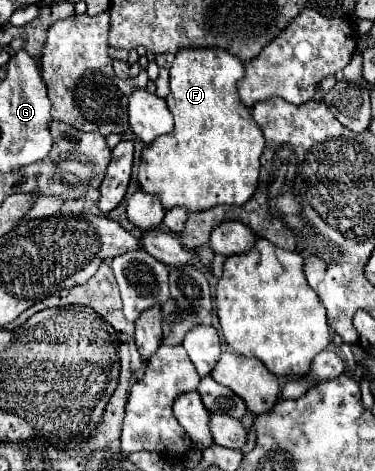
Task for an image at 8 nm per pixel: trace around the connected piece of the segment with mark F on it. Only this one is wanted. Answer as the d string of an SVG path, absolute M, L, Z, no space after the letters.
M187 48L175 54L171 66L169 110L175 116L175 128L155 138L141 152L137 180L143 192L159 196L165 210L183 206L187 212L203 212L217 204L245 204L259 182L259 158L263 152L263 134L251 118L251 110L241 104L237 82L243 78L245 66L233 54L219 48Z

